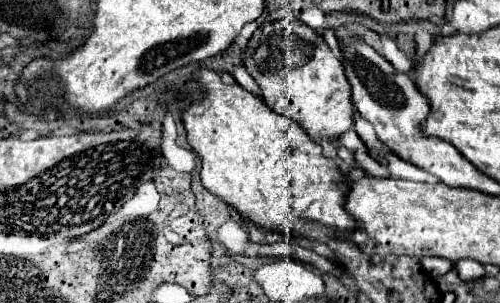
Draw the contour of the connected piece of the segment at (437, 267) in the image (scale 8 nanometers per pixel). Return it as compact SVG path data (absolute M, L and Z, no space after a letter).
M424 257L420 262L424 271L433 278L445 275L452 268L452 262L445 258Z

